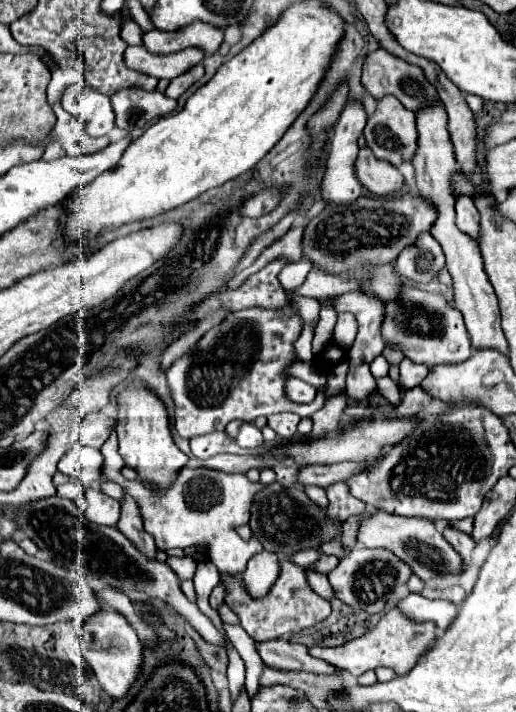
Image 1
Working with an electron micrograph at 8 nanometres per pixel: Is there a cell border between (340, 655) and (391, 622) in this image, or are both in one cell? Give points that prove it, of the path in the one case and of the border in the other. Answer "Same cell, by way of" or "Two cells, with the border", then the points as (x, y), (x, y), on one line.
Same cell, by way of (368, 643)

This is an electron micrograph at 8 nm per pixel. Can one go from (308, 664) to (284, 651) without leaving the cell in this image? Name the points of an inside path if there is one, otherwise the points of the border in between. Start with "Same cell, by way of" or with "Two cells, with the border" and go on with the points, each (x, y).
Same cell, by way of (306, 660)

